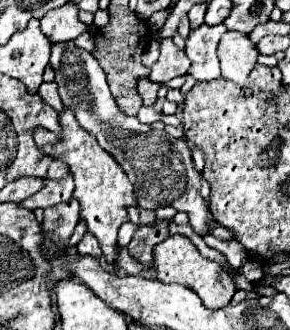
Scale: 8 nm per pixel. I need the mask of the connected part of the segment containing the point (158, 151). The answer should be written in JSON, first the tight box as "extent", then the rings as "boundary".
{"extent":[50,41,212,235],"boundary":[[[72,41],[54,43],[50,65],[56,71],[58,93],[66,109],[70,109],[84,131],[96,137],[100,147],[110,153],[118,165],[126,171],[134,185],[138,205],[144,209],[174,207],[186,211],[190,225],[198,235],[208,233],[208,219],[212,217],[206,201],[200,195],[200,173],[192,165],[192,153],[186,139],[174,139],[166,131],[156,131],[150,125],[140,123],[136,117],[124,115],[106,83],[106,75],[92,53],[76,47]]]}

